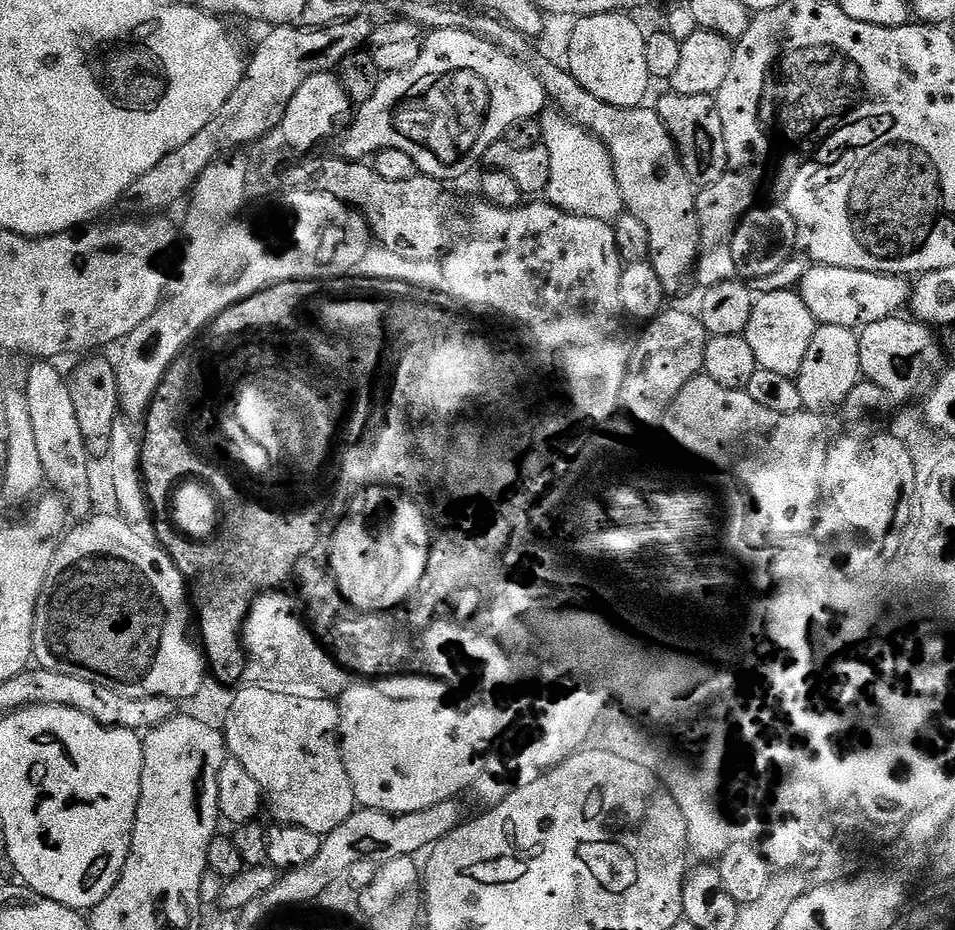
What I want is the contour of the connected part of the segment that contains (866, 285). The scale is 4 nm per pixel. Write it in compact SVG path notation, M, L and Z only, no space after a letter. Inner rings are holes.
M812 264L800 279L798 291L817 325L846 326L853 330L903 313L912 299L912 284L903 276L825 264Z

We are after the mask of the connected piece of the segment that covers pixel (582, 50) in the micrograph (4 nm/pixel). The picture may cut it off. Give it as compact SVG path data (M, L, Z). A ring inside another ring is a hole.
M627 12L582 16L570 38L568 71L594 98L602 98L610 106L641 107L647 101L648 83L654 80L646 66L646 32L632 19Z

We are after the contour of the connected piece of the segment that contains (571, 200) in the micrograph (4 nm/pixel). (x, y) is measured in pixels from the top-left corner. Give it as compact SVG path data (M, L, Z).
M545 110L540 113L538 119L542 126L542 143L546 146L546 150L550 150L550 182L546 193L547 203L579 216L593 216L599 220L611 221L614 216L611 200L615 201L620 191L616 185L612 155L608 153L608 147L593 132L586 131L581 124L569 120L559 110Z

